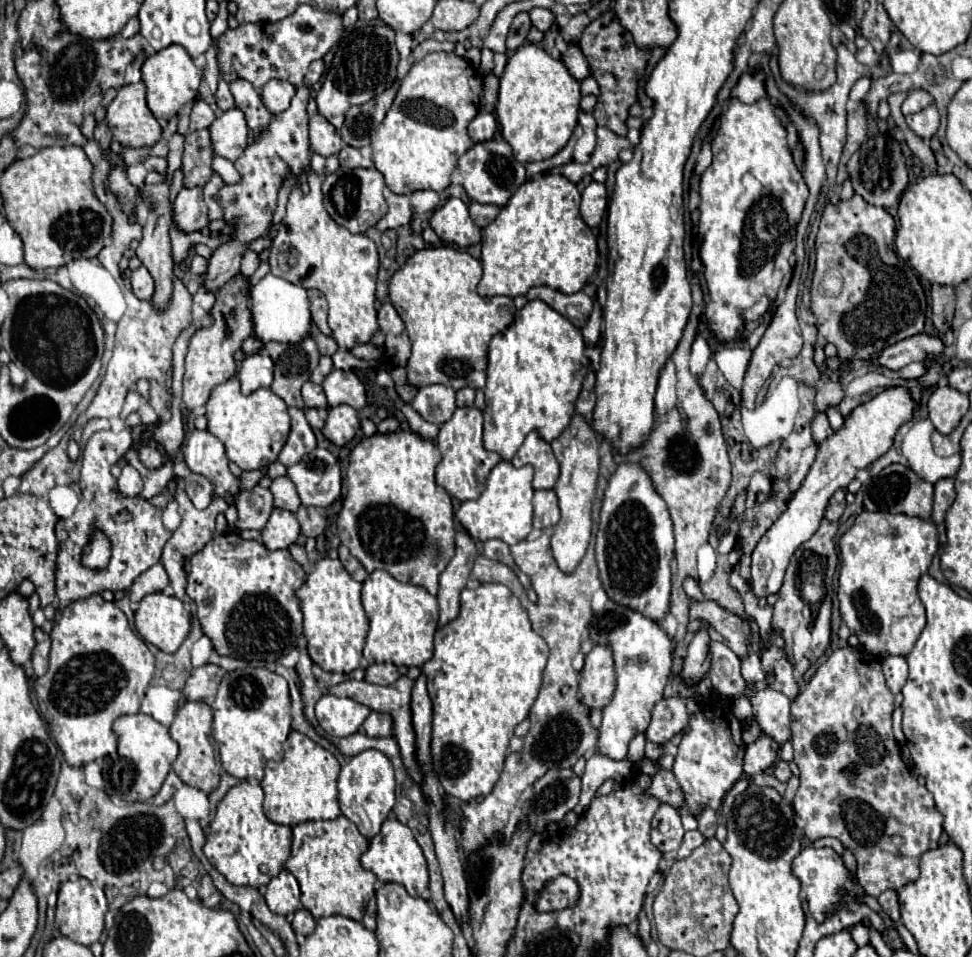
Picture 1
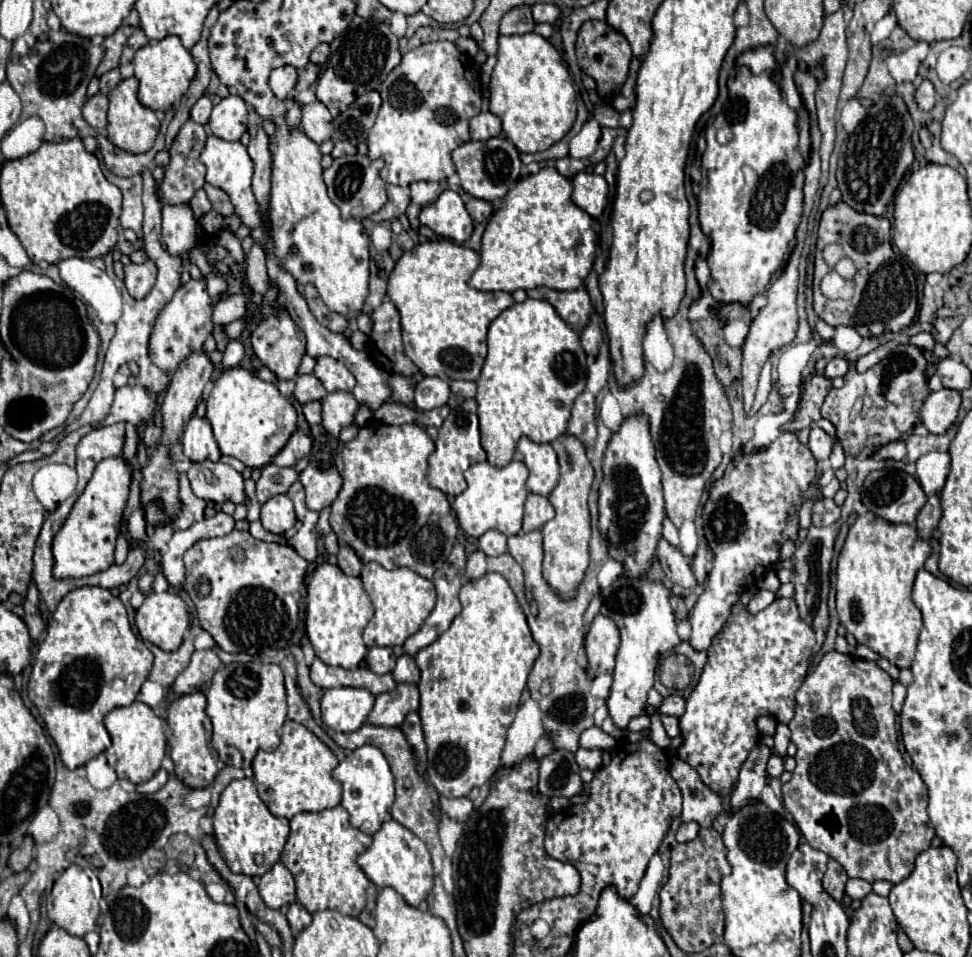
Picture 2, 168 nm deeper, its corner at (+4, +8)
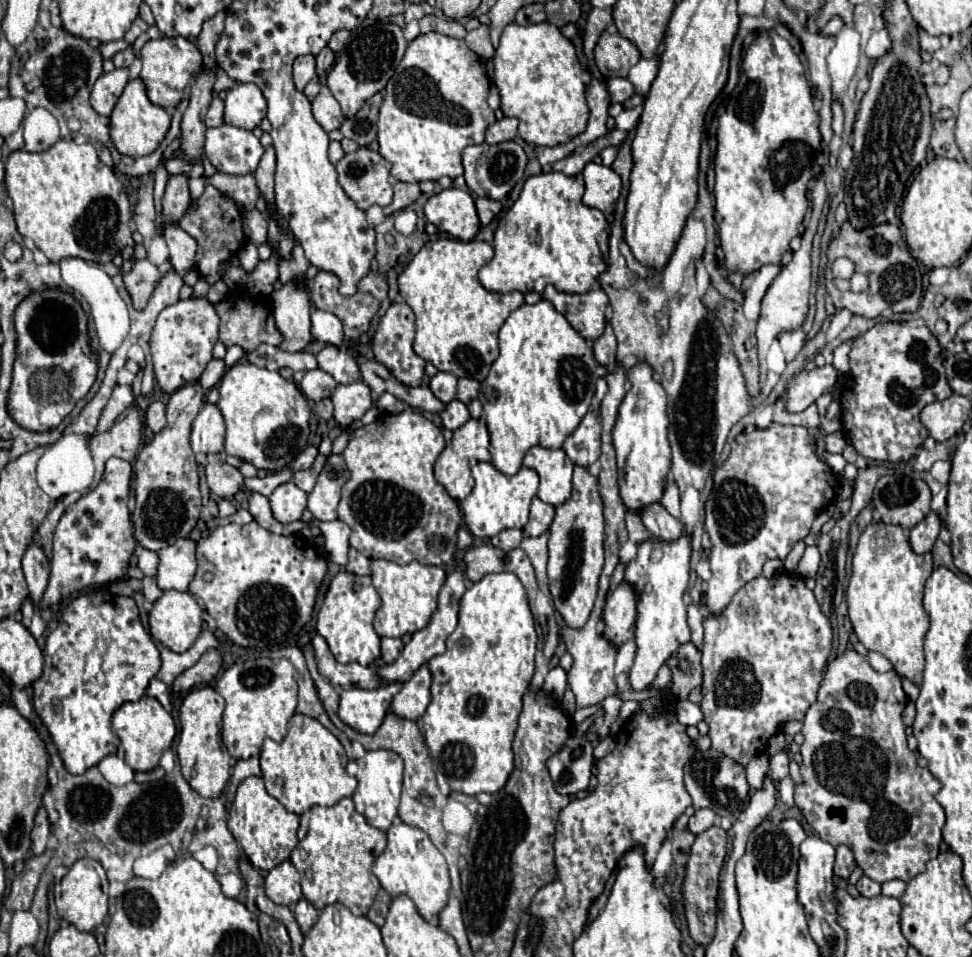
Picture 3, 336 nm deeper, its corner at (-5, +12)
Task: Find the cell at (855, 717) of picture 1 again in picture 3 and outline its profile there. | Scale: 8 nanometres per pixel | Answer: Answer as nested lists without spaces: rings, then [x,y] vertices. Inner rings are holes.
[[[846,649],[828,661],[824,679],[818,689],[816,703],[806,711],[802,721],[802,735],[806,741],[800,747],[802,765],[800,773],[804,785],[796,785],[794,799],[808,825],[818,833],[822,841],[838,847],[848,845],[854,853],[856,865],[866,877],[884,883],[890,879],[910,881],[926,869],[926,861],[938,855],[942,841],[942,827],[946,815],[934,795],[942,789],[940,781],[932,777],[930,769],[922,769],[916,763],[916,755],[906,745],[906,733],[902,723],[902,711],[906,707],[906,695],[896,671],[878,673],[870,667],[868,659]]]

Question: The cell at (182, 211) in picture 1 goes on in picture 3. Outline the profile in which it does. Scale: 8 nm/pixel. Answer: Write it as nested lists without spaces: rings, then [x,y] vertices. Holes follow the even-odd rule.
[[[170,225],[164,229],[164,239],[170,249],[170,263],[178,273],[190,271],[194,267],[196,239],[190,233],[184,233],[180,225]]]

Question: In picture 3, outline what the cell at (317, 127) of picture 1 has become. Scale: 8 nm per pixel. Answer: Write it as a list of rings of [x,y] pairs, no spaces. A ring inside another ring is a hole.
[[[324,89],[318,93],[318,97],[312,101],[312,113],[314,113],[314,119],[322,125],[322,129],[326,133],[338,129],[344,121],[344,115],[340,111],[340,105],[338,101],[334,99],[334,95]]]

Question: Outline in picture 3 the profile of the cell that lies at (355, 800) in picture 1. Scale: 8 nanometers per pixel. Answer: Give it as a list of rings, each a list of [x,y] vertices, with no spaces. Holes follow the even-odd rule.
[[[378,749],[378,751],[366,751],[362,759],[350,761],[346,767],[348,775],[354,775],[358,779],[358,787],[354,793],[354,803],[356,811],[366,817],[366,821],[372,827],[378,827],[386,831],[392,825],[392,819],[398,813],[400,805],[400,789],[402,789],[402,759],[388,751],[388,749]]]

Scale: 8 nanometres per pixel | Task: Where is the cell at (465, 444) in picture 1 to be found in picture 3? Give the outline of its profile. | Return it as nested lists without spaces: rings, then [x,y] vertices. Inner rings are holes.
[[[468,419],[460,429],[454,431],[454,437],[450,441],[452,445],[446,445],[446,449],[440,453],[436,465],[434,465],[434,477],[440,485],[446,487],[446,491],[456,499],[462,501],[466,495],[470,495],[474,487],[474,477],[470,473],[472,459],[474,461],[490,461],[490,433],[484,421],[480,419]]]

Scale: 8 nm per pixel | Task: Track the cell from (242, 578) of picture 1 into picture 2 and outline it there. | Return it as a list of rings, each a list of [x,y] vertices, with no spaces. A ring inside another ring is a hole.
[[[233,529],[225,537],[197,541],[185,553],[183,563],[187,569],[185,591],[189,593],[191,601],[197,607],[199,623],[207,633],[211,633],[211,637],[217,641],[217,645],[223,651],[249,653],[255,657],[263,649],[285,649],[287,647],[299,623],[297,611],[299,611],[299,601],[303,597],[301,589],[303,589],[305,571],[309,565],[289,545],[265,543],[265,541],[253,539],[249,531]]]

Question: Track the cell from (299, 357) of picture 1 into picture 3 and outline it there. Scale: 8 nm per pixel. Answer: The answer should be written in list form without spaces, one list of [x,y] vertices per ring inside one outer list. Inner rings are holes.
[[[286,283],[280,291],[272,293],[274,299],[274,319],[282,333],[280,349],[288,353],[304,351],[312,343],[312,323],[310,323],[310,299],[302,287]]]

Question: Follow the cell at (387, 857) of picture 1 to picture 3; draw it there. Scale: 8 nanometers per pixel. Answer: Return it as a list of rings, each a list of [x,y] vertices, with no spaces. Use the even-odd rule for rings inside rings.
[[[394,823],[388,829],[388,845],[384,853],[374,861],[372,873],[378,877],[380,885],[386,889],[390,897],[396,897],[400,893],[408,895],[424,919],[438,915],[448,901],[448,891],[450,891],[448,865],[442,853],[432,845],[430,837],[418,827],[406,823]]]

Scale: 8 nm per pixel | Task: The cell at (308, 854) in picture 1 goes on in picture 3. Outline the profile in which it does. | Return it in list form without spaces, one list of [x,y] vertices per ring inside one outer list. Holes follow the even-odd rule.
[[[342,799],[340,803],[332,807],[312,807],[304,815],[300,815],[300,829],[298,829],[300,843],[294,847],[290,861],[298,869],[302,877],[302,893],[308,903],[316,905],[316,909],[324,909],[332,903],[342,903],[348,907],[354,915],[366,915],[370,905],[374,903],[374,897],[380,889],[380,881],[372,875],[370,867],[374,859],[384,851],[386,847],[386,833],[368,825],[366,819],[354,809],[352,799]]]

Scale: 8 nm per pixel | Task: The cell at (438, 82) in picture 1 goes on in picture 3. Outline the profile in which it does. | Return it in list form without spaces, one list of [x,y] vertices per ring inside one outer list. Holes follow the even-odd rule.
[[[426,33],[416,37],[404,59],[400,61],[396,73],[386,85],[384,103],[378,117],[378,143],[380,155],[392,163],[390,173],[398,181],[420,183],[420,181],[438,181],[440,177],[458,177],[462,175],[462,151],[468,145],[478,145],[484,141],[484,131],[494,123],[494,111],[486,103],[488,97],[488,77],[484,73],[484,59],[468,49],[464,39],[454,39],[442,33]]]

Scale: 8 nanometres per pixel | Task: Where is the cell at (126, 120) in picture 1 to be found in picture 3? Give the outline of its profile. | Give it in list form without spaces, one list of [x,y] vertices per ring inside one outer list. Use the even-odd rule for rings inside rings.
[[[142,79],[128,81],[124,93],[120,95],[120,99],[110,115],[110,137],[116,145],[116,149],[122,155],[130,155],[130,157],[148,155],[160,145],[168,127],[170,127],[170,115],[162,107],[150,103],[150,99],[146,97],[146,87],[144,87]]]

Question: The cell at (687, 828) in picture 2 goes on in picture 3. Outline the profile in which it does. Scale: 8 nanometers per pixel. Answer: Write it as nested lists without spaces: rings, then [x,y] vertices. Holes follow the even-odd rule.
[[[700,809],[700,811],[696,811],[696,813],[690,817],[688,829],[690,829],[694,835],[698,835],[698,833],[706,831],[708,827],[712,827],[714,823],[716,823],[716,813],[714,813],[712,809]]]

